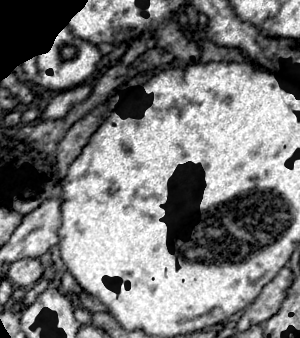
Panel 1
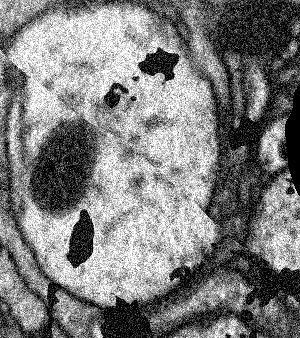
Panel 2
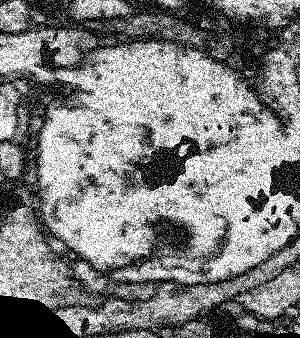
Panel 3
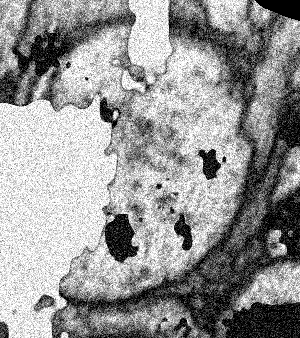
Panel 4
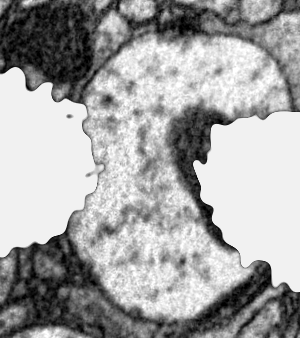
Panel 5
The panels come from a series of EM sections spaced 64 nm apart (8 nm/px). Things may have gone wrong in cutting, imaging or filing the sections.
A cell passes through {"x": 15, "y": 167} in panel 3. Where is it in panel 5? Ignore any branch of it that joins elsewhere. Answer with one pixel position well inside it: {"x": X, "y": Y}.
{"x": 256, "y": 8}

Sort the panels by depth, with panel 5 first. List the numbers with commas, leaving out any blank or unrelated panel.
5, 1, 2, 4, 3

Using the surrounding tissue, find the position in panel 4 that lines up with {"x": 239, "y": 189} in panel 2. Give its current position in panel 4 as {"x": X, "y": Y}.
{"x": 236, "y": 258}

